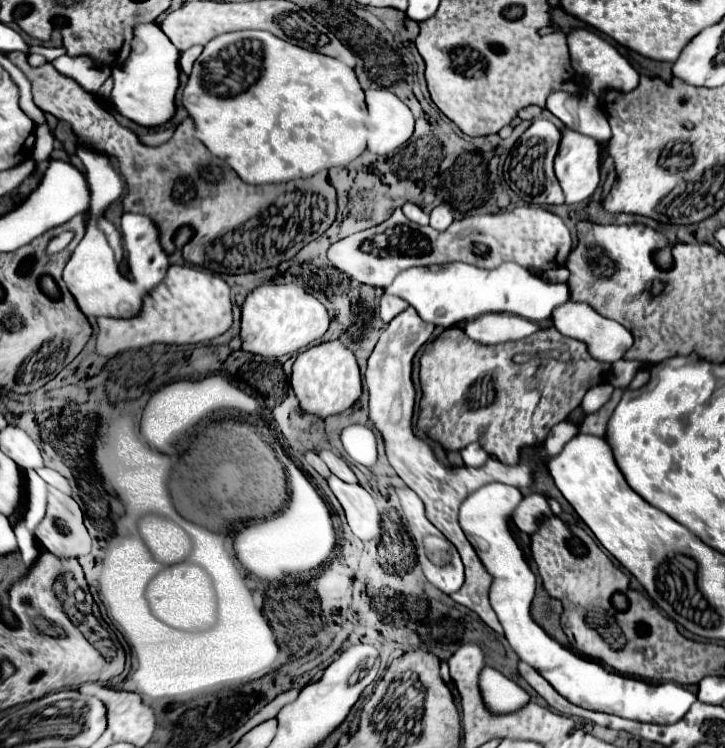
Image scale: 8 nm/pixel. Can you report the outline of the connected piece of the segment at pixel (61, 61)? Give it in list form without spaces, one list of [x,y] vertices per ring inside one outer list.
[[[59,56],[55,60],[51,60],[51,64],[61,70],[61,74],[73,76],[77,80],[79,86],[83,86],[87,92],[95,94],[101,84],[107,80],[109,76],[109,68],[107,66],[95,66],[89,58],[73,58],[73,56]]]

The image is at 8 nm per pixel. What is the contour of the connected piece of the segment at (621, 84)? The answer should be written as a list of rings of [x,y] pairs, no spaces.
[[[575,28],[567,36],[569,54],[571,54],[571,66],[575,72],[579,72],[589,82],[589,90],[593,94],[601,94],[603,90],[619,90],[619,92],[631,92],[639,84],[639,74],[633,70],[633,66],[599,34],[583,28]]]

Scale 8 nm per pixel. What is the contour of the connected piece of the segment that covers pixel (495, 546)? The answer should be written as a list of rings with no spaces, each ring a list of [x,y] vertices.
[[[499,482],[485,484],[479,490],[471,492],[461,508],[459,508],[459,524],[475,548],[477,556],[493,576],[493,586],[491,586],[491,608],[495,610],[509,646],[515,650],[515,654],[533,666],[559,694],[563,694],[569,702],[597,710],[597,712],[607,712],[615,714],[621,718],[629,720],[639,720],[639,722],[651,722],[651,724],[675,724],[679,722],[691,704],[695,702],[695,694],[685,690],[683,686],[675,682],[665,682],[665,684],[651,684],[645,680],[637,678],[627,678],[615,672],[607,672],[601,664],[581,658],[573,654],[571,650],[563,648],[557,640],[549,638],[545,630],[541,630],[531,614],[531,600],[535,596],[535,574],[531,572],[531,566],[527,564],[519,544],[509,532],[509,514],[519,506],[523,494],[513,488],[505,486]]]

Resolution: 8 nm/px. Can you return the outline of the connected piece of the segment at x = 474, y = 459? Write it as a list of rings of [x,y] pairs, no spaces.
[[[469,444],[461,450],[461,458],[467,466],[483,466],[487,460],[487,452],[483,448],[479,448],[479,444]]]

